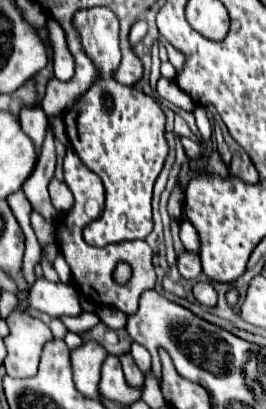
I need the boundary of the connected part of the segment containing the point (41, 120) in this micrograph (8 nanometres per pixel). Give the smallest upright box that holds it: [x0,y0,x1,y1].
[19,107,47,153]

